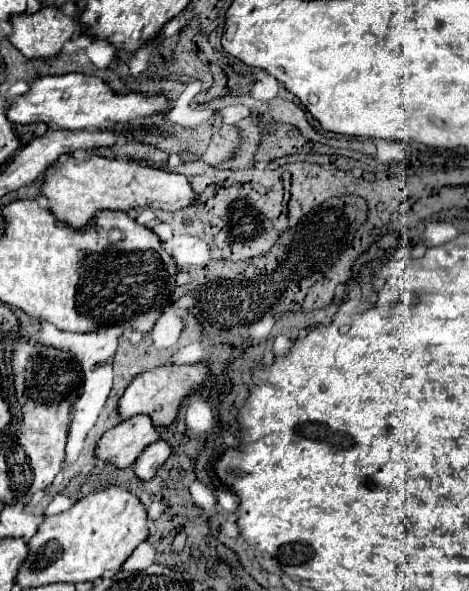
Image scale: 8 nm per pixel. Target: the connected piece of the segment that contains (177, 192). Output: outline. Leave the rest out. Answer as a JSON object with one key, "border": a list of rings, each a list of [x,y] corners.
{"border":[[[92,155],[88,159],[66,157],[64,163],[50,165],[40,179],[40,191],[48,199],[48,209],[64,223],[82,229],[98,209],[126,211],[134,207],[154,207],[164,211],[178,211],[194,203],[194,191],[184,175],[166,173],[136,161],[118,161]]]}

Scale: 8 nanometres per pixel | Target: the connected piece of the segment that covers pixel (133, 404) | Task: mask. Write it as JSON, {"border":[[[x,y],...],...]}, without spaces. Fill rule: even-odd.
{"border":[[[206,363],[196,365],[180,365],[180,367],[156,367],[138,375],[124,391],[118,401],[118,415],[120,419],[130,419],[134,415],[148,415],[156,427],[168,427],[174,423],[176,413],[180,409],[180,401],[190,395],[192,391],[204,387],[208,383],[208,367]]]}

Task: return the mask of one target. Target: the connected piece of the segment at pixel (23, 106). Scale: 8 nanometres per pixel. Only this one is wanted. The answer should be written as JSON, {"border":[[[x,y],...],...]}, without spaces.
{"border":[[[66,73],[66,75],[44,75],[38,77],[34,83],[30,83],[28,91],[20,95],[16,101],[8,107],[8,121],[10,123],[46,123],[58,129],[68,131],[96,131],[96,129],[124,129],[124,125],[134,117],[144,115],[164,115],[168,107],[168,101],[164,97],[144,97],[140,93],[126,93],[116,95],[102,79],[98,77],[86,77],[80,73]]]}

